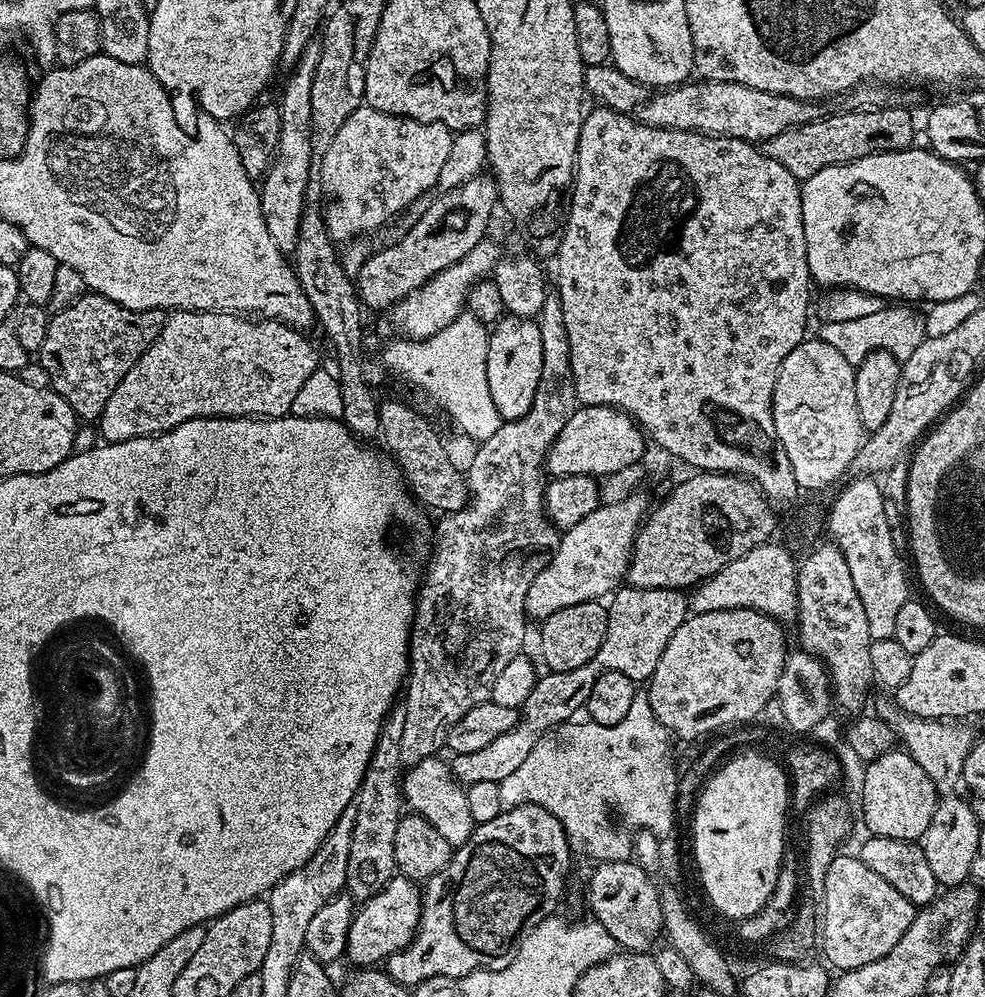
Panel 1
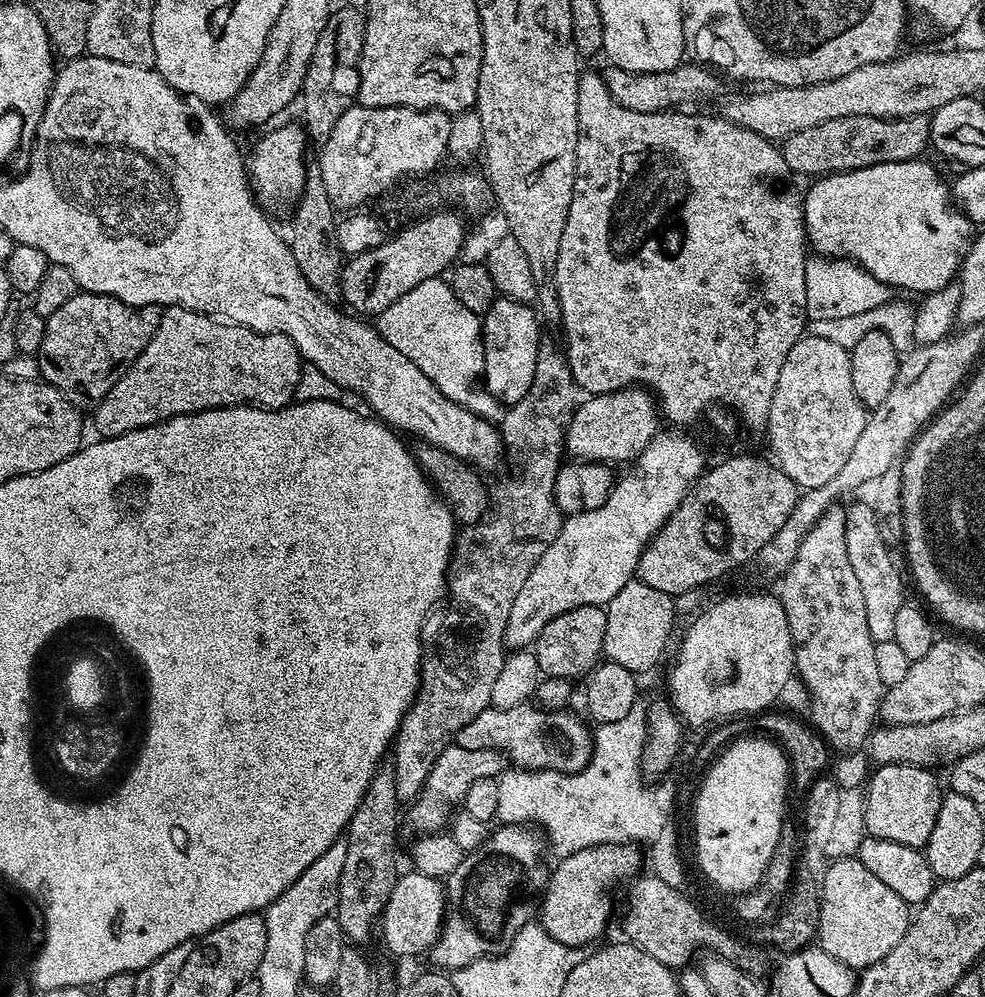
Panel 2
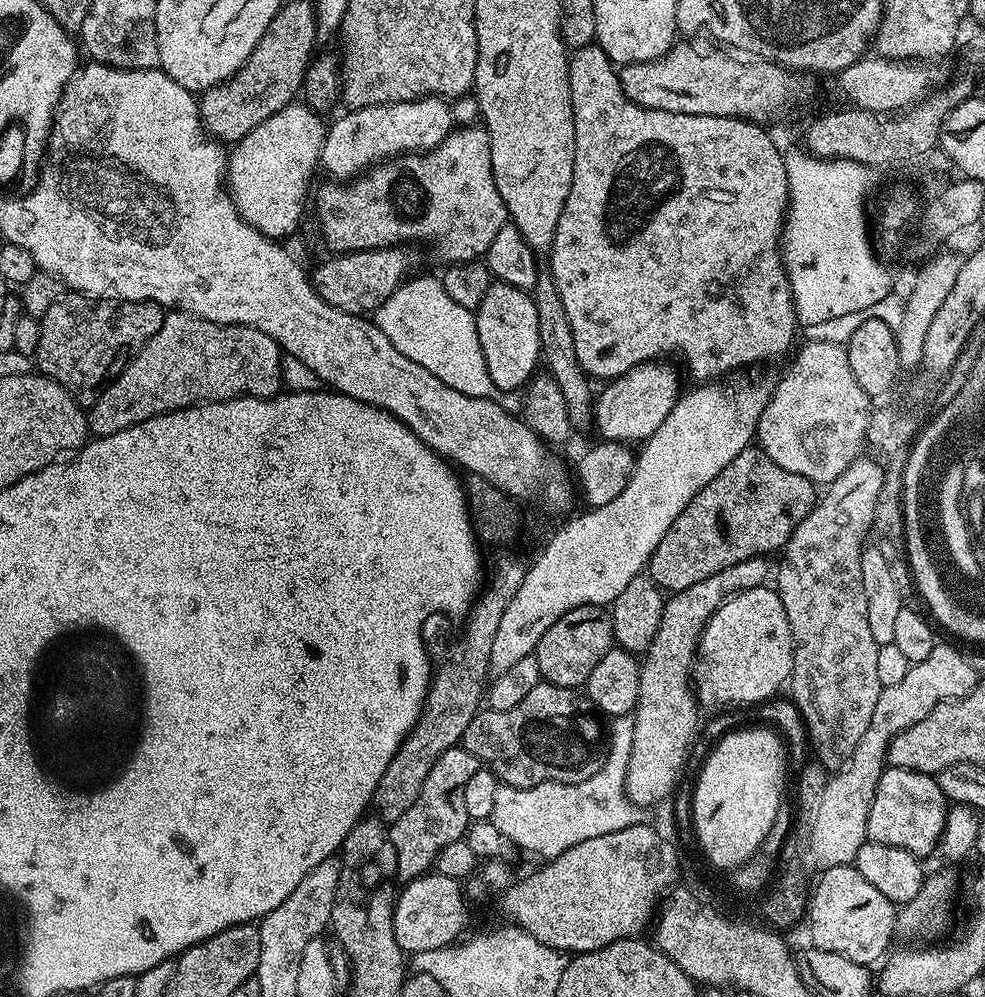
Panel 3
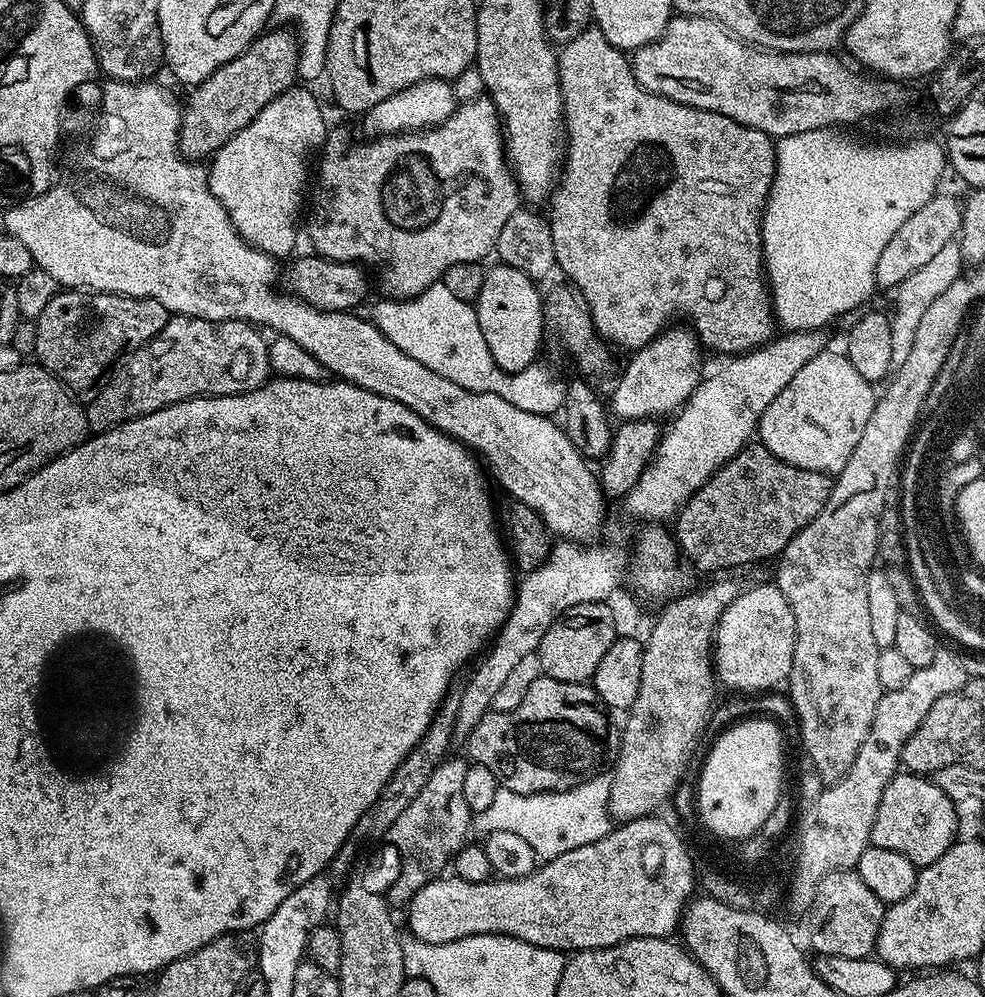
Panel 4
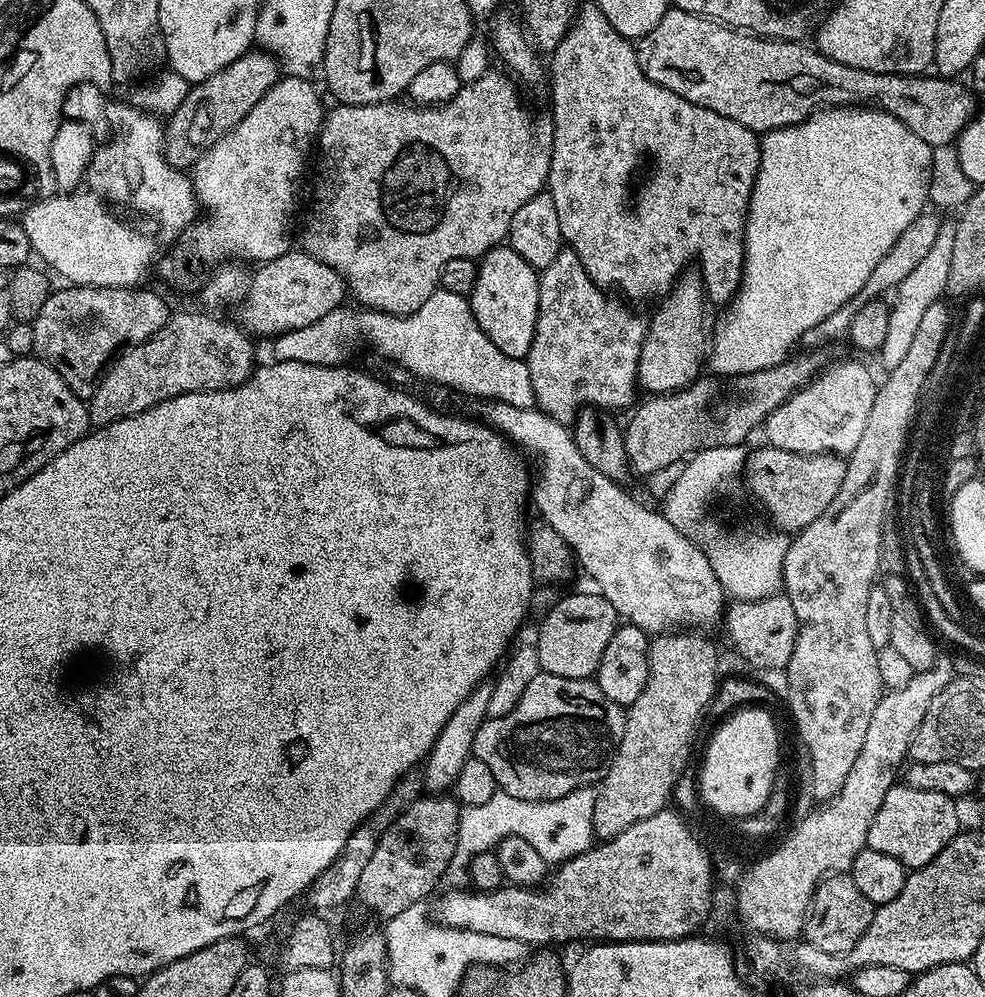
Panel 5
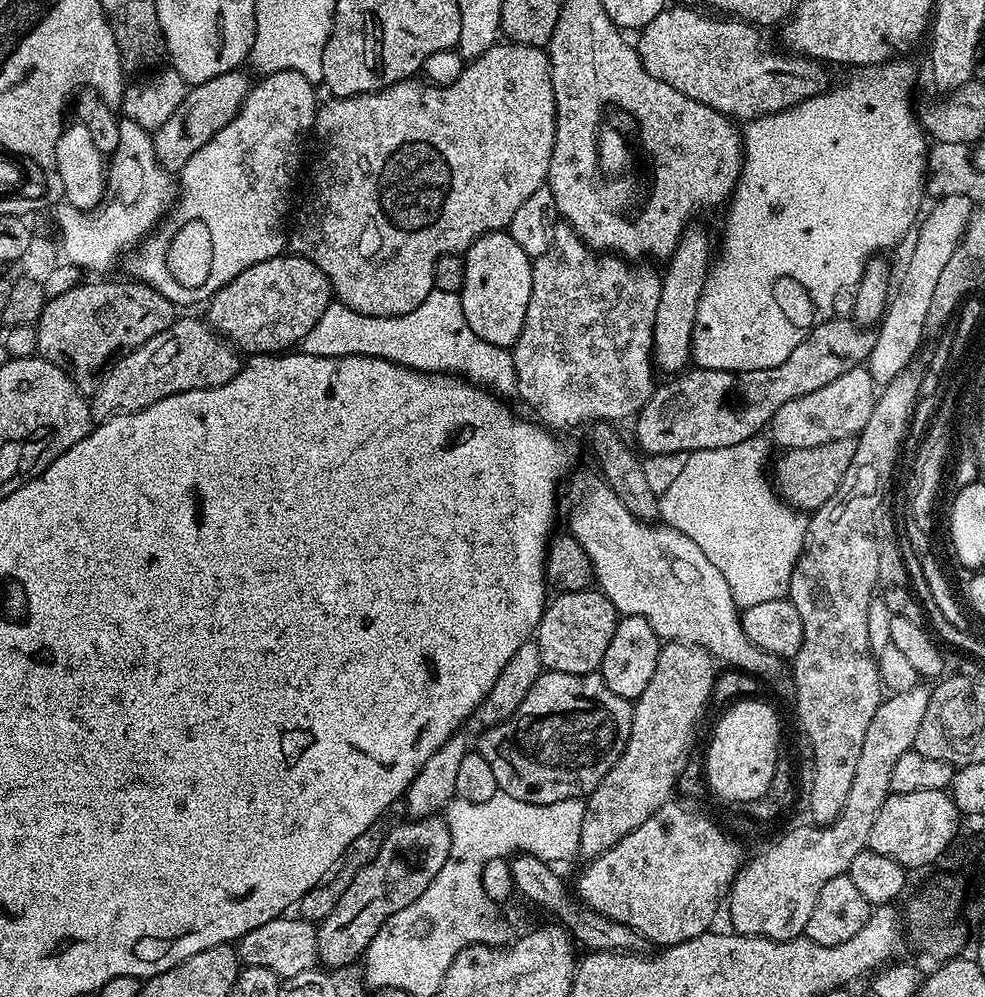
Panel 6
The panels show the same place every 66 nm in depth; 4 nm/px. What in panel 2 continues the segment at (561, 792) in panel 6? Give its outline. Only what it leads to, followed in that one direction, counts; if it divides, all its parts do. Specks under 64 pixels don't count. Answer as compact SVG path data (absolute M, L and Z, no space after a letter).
M529 702L509 708L488 707L482 710L462 730L454 742L466 750L498 748L517 769L539 770L549 768L555 772L581 772L592 758L593 733L572 712L547 712Z

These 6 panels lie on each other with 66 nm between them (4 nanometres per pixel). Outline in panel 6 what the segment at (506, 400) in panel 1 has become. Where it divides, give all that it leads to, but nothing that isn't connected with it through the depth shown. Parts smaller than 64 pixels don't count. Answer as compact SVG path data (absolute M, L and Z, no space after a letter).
M504 230L487 232L475 240L463 258L466 278L458 295L470 330L494 346L511 350L522 334L526 308L532 297L532 260Z

